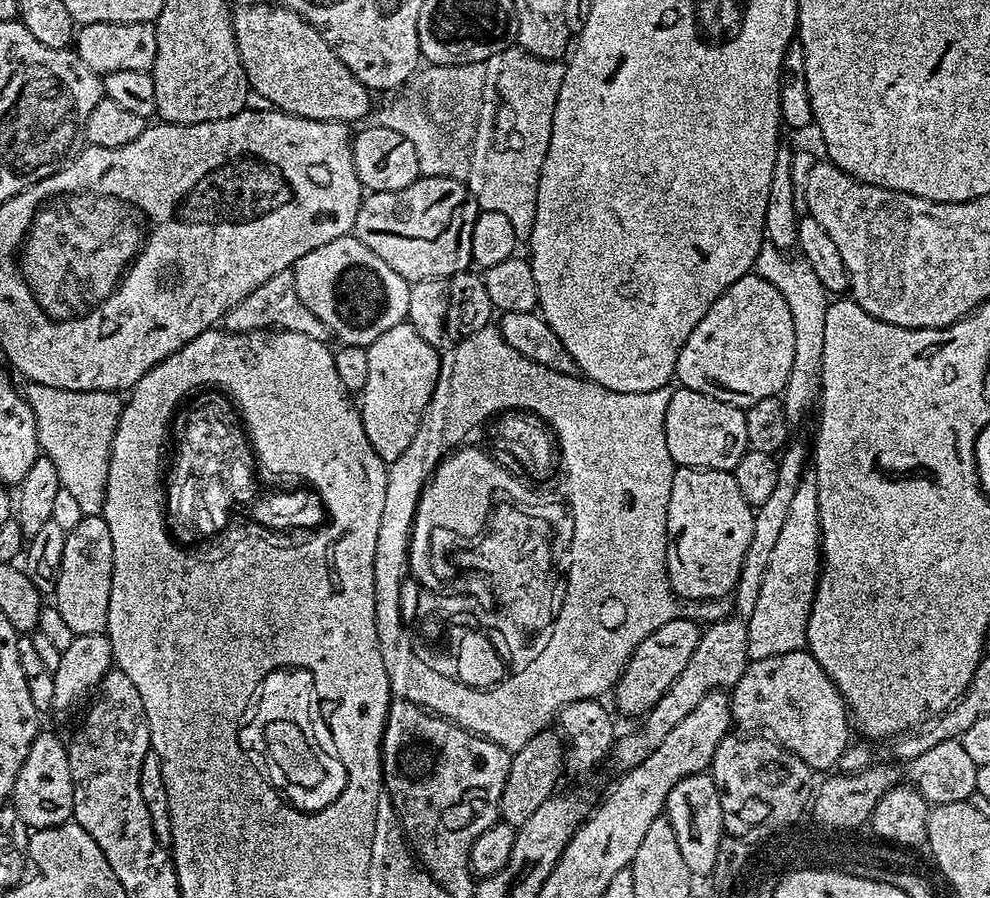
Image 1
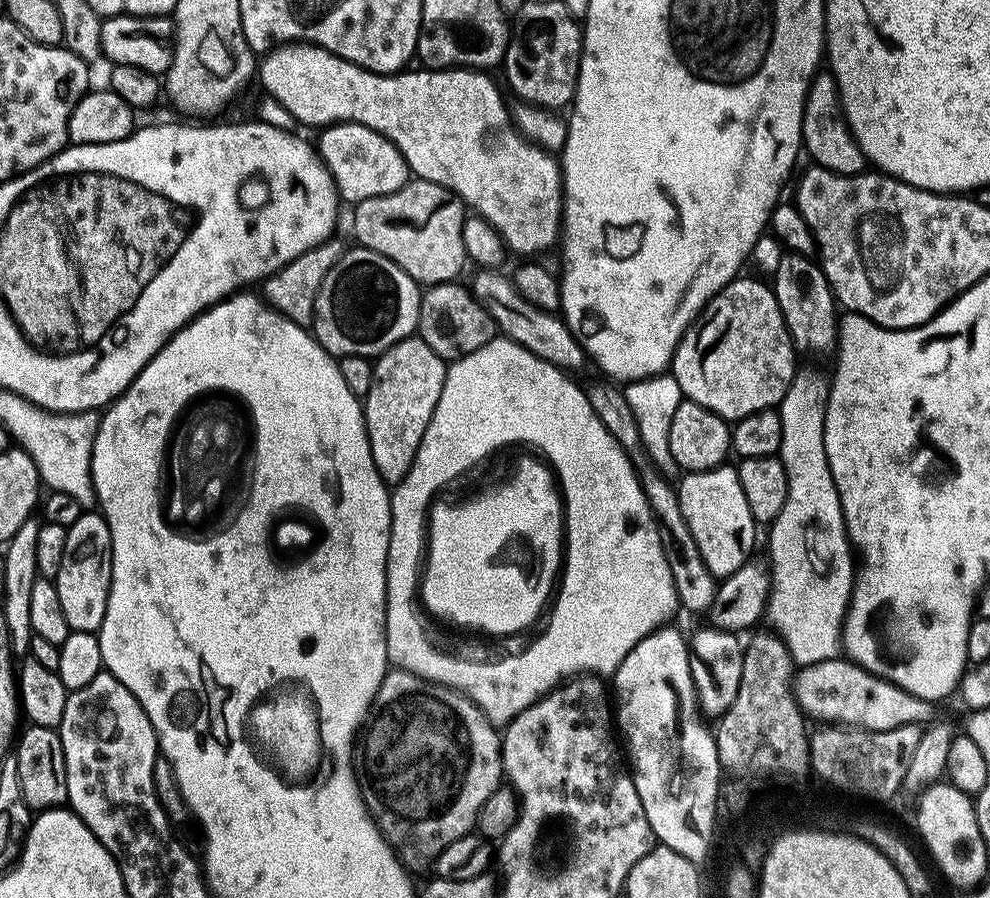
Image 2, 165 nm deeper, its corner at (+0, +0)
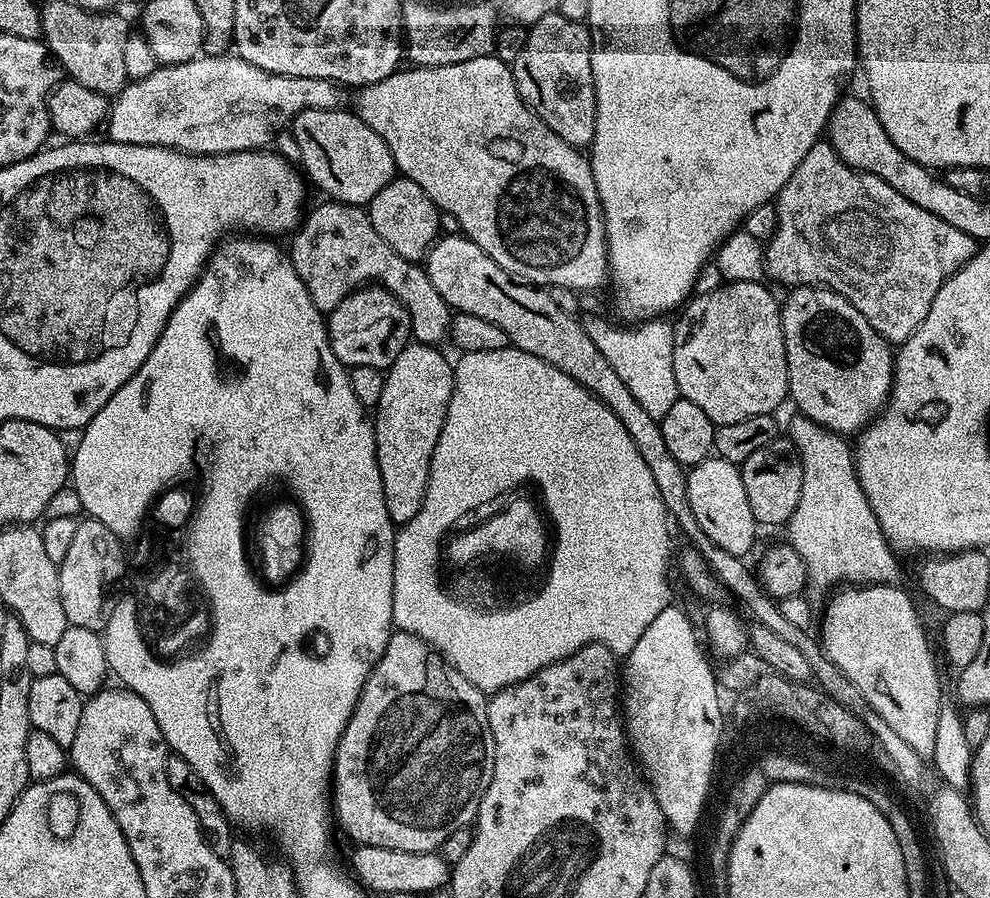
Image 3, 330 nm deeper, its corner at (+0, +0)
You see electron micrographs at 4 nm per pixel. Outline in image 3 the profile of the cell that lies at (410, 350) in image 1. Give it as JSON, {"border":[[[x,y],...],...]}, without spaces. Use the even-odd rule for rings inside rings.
{"border":[[[409,342],[394,358],[394,362],[384,372],[384,385],[379,408],[374,412],[376,430],[376,457],[378,470],[382,474],[382,490],[386,498],[386,510],[393,525],[410,522],[414,514],[422,508],[422,498],[426,494],[426,482],[430,478],[430,458],[434,458],[434,446],[438,446],[438,434],[446,422],[446,410],[454,390],[454,364],[440,353],[439,347],[431,344]]]}

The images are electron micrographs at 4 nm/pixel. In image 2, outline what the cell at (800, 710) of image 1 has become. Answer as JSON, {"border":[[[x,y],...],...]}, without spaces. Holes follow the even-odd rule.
{"border":[[[847,658],[805,665],[795,677],[794,691],[805,715],[830,724],[886,731],[908,724],[926,726],[937,719],[933,701],[902,691],[885,677],[878,677]]]}

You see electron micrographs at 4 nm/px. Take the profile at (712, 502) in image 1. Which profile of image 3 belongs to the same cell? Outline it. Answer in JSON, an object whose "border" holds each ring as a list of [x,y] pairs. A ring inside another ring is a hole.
{"border":[[[719,458],[703,460],[688,472],[688,492],[690,508],[707,538],[734,556],[747,557],[758,525],[746,498],[746,486],[742,486],[739,467]]]}

